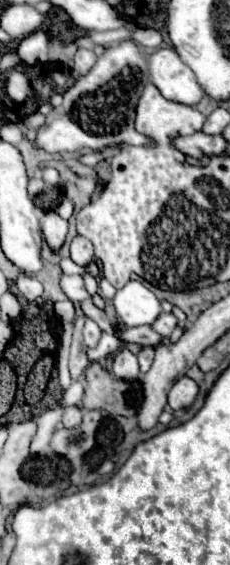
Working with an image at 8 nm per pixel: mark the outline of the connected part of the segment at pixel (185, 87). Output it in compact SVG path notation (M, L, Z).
M173 47L159 49L149 57L149 73L153 85L169 101L195 107L205 95L193 71L179 59Z

